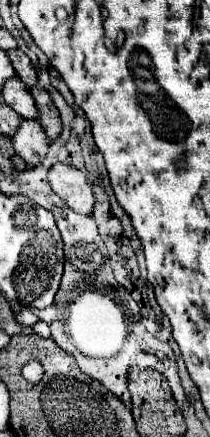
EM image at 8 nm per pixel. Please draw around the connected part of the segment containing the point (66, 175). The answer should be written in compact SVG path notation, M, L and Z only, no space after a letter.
M57 162L49 168L47 176L53 192L75 212L79 214L91 214L95 196L91 190L91 184L85 180L85 174L71 164Z

